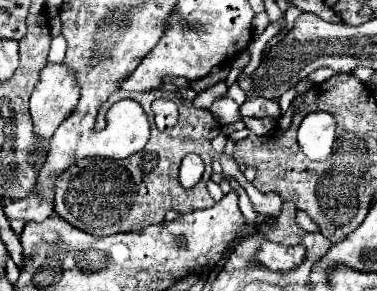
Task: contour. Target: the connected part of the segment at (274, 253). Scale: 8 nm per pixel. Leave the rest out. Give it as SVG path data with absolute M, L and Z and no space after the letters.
M263 243L261 251L257 253L257 261L261 265L265 265L271 271L289 271L295 269L301 261L303 261L303 247L285 247L285 245L277 245L277 243Z

